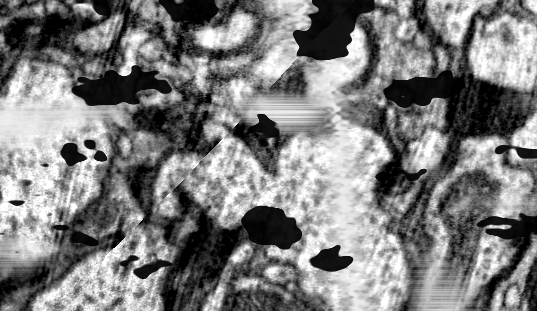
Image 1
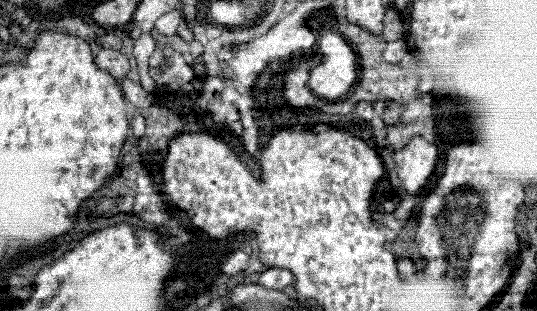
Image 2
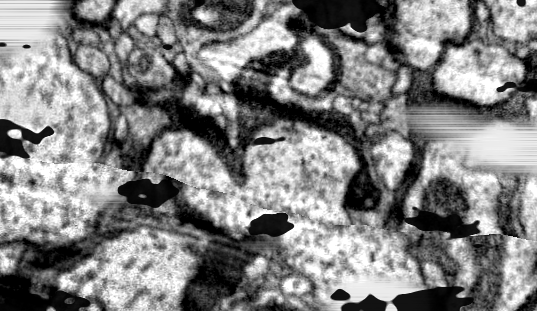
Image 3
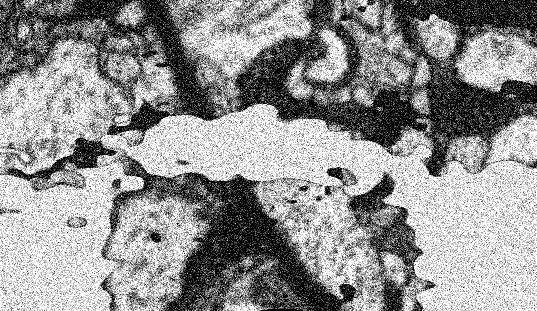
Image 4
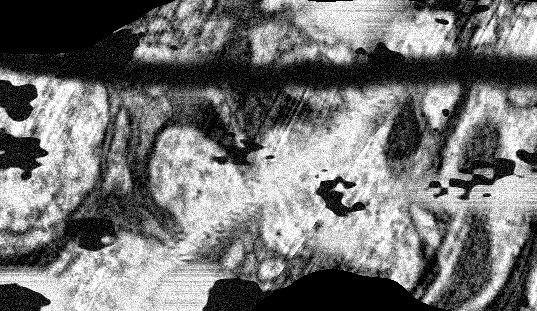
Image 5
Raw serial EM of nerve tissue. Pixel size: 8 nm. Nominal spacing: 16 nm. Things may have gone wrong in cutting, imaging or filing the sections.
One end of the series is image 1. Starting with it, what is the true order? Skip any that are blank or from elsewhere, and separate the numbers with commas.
1, 2, 3, 4, 5

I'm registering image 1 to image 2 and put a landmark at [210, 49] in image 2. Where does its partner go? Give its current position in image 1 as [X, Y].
[198, 73]

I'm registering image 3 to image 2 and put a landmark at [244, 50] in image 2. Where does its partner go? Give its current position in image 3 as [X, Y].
[225, 51]

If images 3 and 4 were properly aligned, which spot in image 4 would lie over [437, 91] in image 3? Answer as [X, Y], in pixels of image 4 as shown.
[459, 83]

